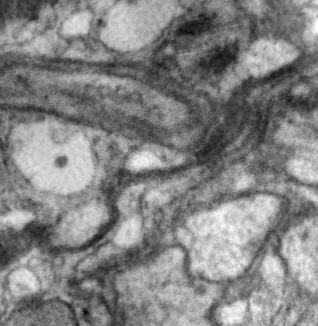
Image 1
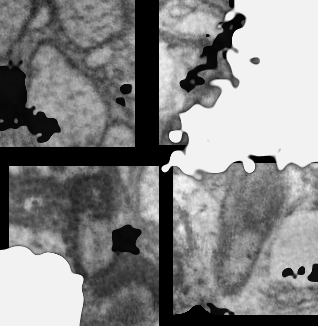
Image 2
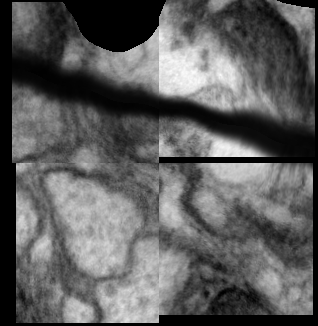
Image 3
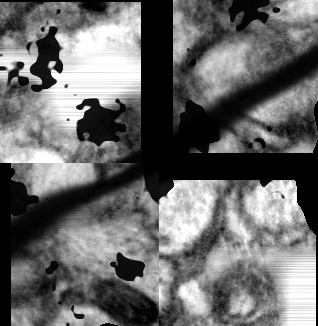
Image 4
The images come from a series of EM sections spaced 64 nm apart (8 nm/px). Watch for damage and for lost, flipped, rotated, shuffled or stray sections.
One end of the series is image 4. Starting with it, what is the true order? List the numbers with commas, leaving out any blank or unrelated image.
4, 2, 3, 1

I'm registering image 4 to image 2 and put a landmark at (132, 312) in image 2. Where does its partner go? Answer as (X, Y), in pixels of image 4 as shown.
(133, 131)

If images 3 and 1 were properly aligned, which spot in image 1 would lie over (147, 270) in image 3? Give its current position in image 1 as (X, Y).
(167, 276)

